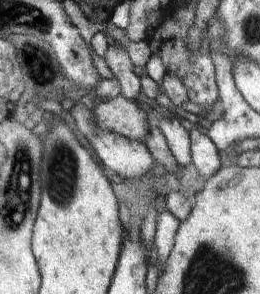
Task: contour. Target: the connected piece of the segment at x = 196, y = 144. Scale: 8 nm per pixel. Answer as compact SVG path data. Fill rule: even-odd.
M195 125L189 130L191 140L192 163L202 178L208 180L220 168L220 159L216 145L206 136L199 126Z

